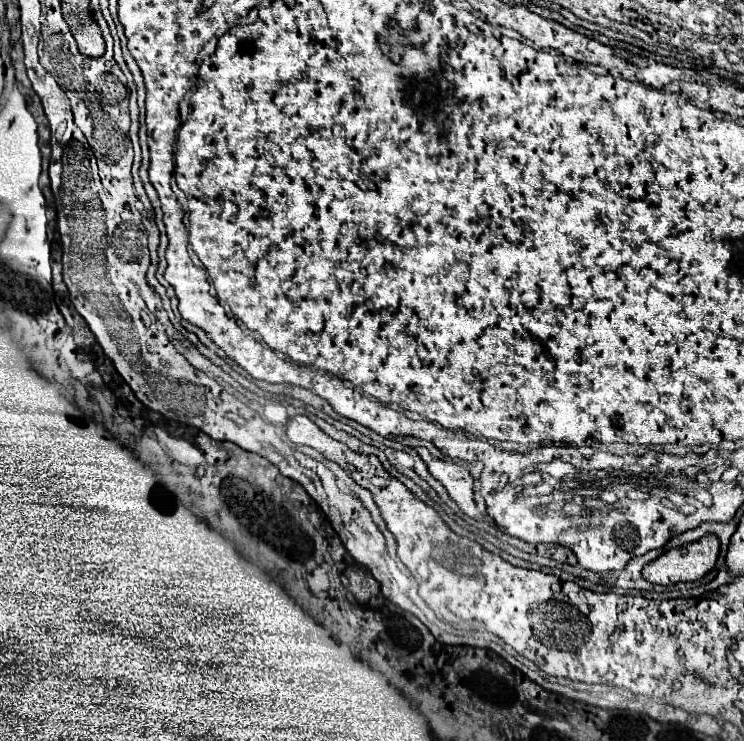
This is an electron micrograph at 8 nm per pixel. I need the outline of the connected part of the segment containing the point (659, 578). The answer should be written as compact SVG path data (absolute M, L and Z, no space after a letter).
M714 534L704 536L698 542L672 548L644 566L642 576L652 584L678 584L704 578L718 560L720 544Z

